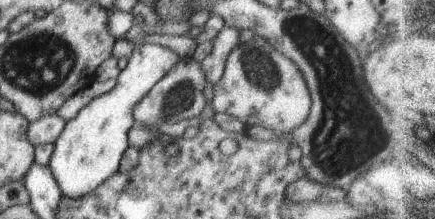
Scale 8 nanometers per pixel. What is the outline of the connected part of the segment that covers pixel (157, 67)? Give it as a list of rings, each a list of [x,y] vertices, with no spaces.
[[[143,44],[135,46],[133,56],[129,58],[129,64],[116,79],[116,86],[110,92],[91,100],[73,120],[66,122],[65,129],[61,132],[55,144],[55,151],[51,156],[49,168],[55,178],[61,193],[69,199],[81,199],[93,193],[105,180],[119,171],[119,165],[123,152],[128,148],[129,130],[135,126],[132,114],[133,108],[155,87],[155,84],[164,78],[168,71],[181,58],[161,44]]]

